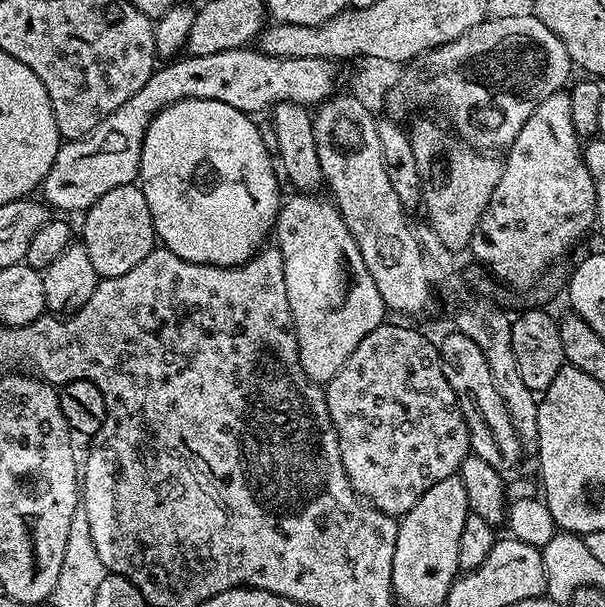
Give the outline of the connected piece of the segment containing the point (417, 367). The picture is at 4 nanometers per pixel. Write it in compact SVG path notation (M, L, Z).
M388 321L378 329L374 329L374 333L362 337L358 349L354 349L354 353L350 353L350 357L346 357L346 365L342 365L342 369L338 369L338 373L334 373L334 377L324 387L324 396L326 405L330 409L330 421L334 421L334 429L338 433L338 445L342 453L342 469L346 469L346 477L350 481L350 485L361 499L371 503L373 507L377 507L379 511L387 515L402 517L407 511L414 509L414 505L418 505L418 501L422 501L422 493L426 493L426 489L430 489L446 477L457 474L462 461L470 454L472 437L468 433L462 409L454 397L454 389L450 389L450 381L446 381L446 373L442 373L437 344L431 343L422 332L415 331L412 327L399 327L398 324Z

